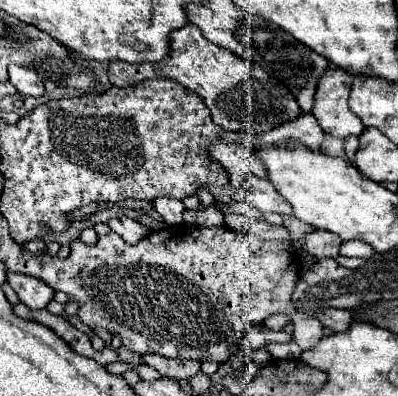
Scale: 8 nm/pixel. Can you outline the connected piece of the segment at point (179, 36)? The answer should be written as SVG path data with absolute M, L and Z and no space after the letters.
M186 24L178 30L170 32L170 52L160 62L142 62L130 64L114 60L108 66L108 78L114 86L126 88L134 86L146 78L170 78L182 84L188 90L194 90L208 110L212 112L212 120L224 130L232 132L268 132L282 122L298 118L300 106L294 96L286 90L284 84L270 78L262 68L246 62L244 58L208 42L194 24Z

